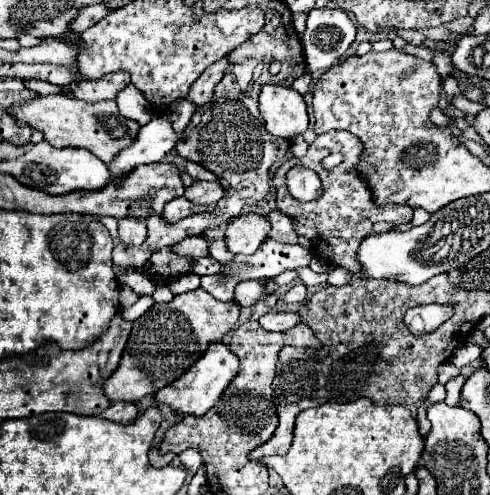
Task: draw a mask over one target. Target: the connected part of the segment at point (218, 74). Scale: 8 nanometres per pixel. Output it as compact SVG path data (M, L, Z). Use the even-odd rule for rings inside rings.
M221 58L219 62L211 64L199 78L197 82L193 82L189 94L187 94L187 100L193 102L195 106L203 106L211 100L213 92L215 92L215 86L217 82L223 78L223 72L227 68L227 58Z

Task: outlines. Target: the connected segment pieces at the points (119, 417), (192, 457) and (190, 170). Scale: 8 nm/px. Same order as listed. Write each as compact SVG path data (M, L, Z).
M115 402L111 408L107 408L101 414L101 418L111 420L111 422L119 422L119 424L125 426L125 424L135 422L137 414L139 414L139 410L137 410L135 404L131 404L131 402Z
M185 450L183 454L179 454L179 460L181 460L183 468L185 468L191 476L195 476L195 472L199 470L199 466L203 464L201 456L197 454L197 450Z
M187 162L187 174L193 178L193 180L217 180L217 176L213 172L209 172L207 168L203 168L201 164L197 162Z

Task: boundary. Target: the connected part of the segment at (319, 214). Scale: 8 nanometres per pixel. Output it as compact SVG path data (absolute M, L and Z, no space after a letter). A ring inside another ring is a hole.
M333 130L333 132L317 136L315 142L309 144L309 150L303 158L291 158L291 160L283 162L277 168L277 172L273 174L273 180L279 180L279 184L275 184L277 210L281 210L283 214L287 214L295 220L295 232L299 236L307 236L311 240L311 250L319 260L323 260L327 266L343 266L353 274L361 270L355 254L357 254L363 238L367 238L371 234L389 232L395 224L399 226L399 224L411 222L411 216L413 216L413 210L407 206L383 206L383 210L379 210L379 206L377 208L373 206L375 202L371 202L371 196L367 194L367 182L363 182L363 178L357 178L357 174L351 174L351 170L355 170L355 162L359 162L359 152L363 152L363 148L359 146L359 140L353 134ZM333 152L341 152L343 162L335 168L323 168L321 160ZM295 164L303 164L303 166L315 170L317 176L321 178L323 192L317 200L299 202L287 192L285 174Z

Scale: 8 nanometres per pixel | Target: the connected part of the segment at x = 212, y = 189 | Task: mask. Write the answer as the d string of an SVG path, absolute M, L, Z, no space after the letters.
M195 182L185 190L185 198L195 204L217 204L225 196L225 188L219 182Z

